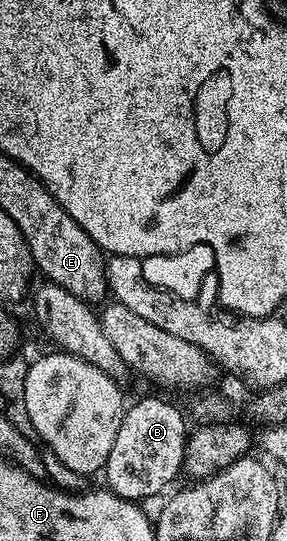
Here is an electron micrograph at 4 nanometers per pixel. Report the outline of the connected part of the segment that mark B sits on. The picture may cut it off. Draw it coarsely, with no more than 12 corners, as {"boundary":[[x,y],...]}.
{"boundary":[[147,396],[123,413],[106,487],[144,502],[181,472],[189,427]]}

